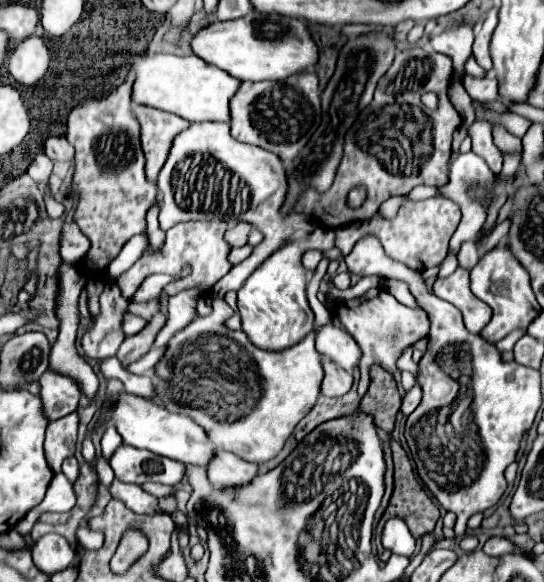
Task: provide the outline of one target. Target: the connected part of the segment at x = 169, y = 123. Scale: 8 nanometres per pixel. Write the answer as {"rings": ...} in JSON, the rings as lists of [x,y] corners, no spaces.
{"rings":[[[134,104],[132,110],[142,126],[142,150],[146,156],[146,176],[148,180],[156,182],[158,172],[168,160],[174,138],[186,128],[190,128],[190,122],[172,112],[162,112],[158,108],[142,106],[142,104]]]}

